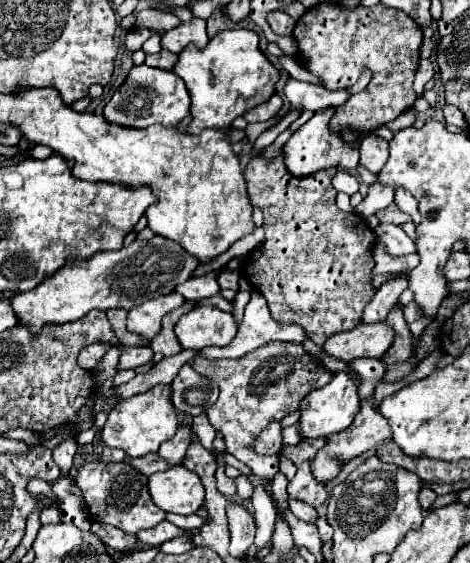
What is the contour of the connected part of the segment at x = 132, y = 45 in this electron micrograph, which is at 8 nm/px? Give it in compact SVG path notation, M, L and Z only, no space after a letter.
M135 29L135 31L129 31L125 35L125 47L129 53L135 53L137 49L141 49L143 41L149 39L149 29Z

